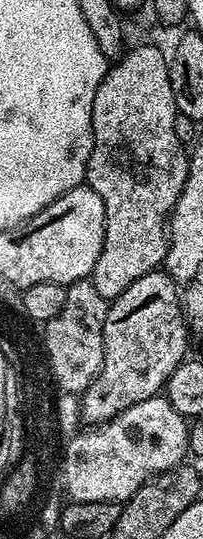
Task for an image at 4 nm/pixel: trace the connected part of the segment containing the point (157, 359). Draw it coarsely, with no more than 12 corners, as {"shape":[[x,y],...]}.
{"shape":[[172,278],[111,298],[83,393],[108,421],[157,396],[185,360]]}

